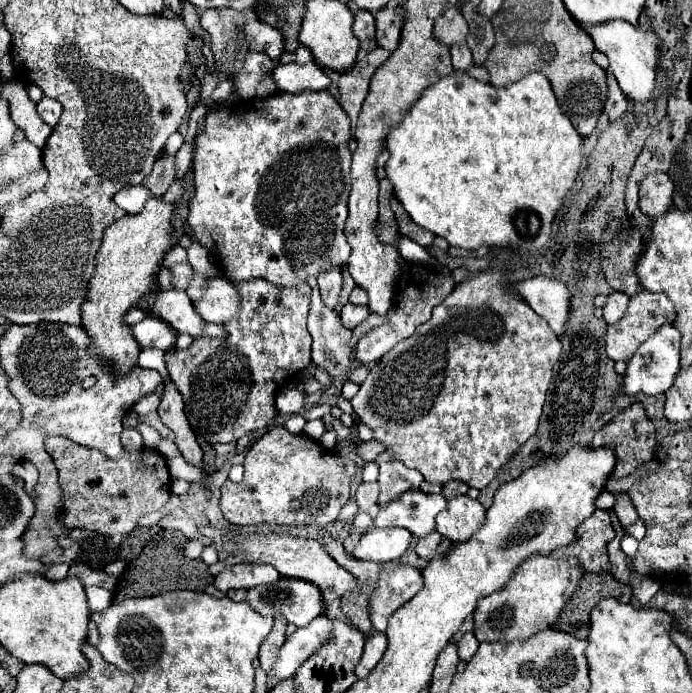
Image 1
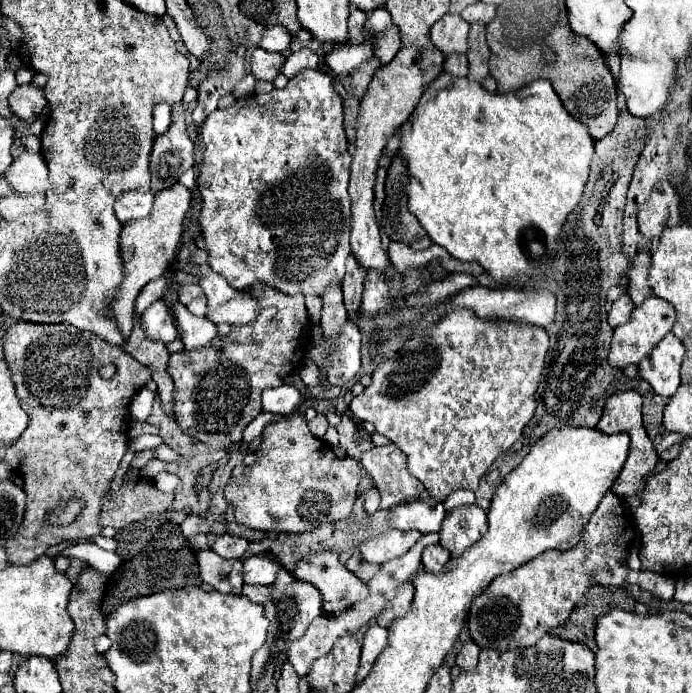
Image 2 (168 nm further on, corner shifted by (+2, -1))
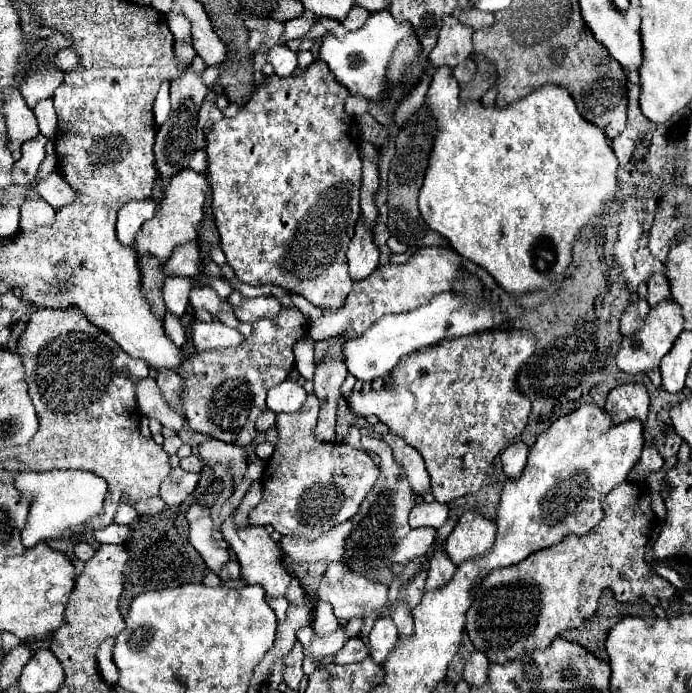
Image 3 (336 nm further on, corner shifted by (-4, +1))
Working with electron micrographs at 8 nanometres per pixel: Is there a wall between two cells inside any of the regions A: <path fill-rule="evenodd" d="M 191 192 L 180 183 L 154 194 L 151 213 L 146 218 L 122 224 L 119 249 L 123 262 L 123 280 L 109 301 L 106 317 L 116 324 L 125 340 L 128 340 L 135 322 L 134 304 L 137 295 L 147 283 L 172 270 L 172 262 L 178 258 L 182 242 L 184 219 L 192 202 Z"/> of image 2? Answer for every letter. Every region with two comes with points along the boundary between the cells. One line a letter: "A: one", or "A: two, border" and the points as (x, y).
A: one

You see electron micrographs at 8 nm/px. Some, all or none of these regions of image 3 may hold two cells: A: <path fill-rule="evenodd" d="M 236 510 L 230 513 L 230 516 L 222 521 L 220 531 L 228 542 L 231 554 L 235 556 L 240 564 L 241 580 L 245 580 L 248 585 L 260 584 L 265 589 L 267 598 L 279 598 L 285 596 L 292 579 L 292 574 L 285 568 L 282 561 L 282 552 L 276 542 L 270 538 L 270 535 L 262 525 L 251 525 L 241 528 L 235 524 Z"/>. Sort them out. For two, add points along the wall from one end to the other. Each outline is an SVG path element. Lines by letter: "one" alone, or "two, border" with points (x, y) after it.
A: one

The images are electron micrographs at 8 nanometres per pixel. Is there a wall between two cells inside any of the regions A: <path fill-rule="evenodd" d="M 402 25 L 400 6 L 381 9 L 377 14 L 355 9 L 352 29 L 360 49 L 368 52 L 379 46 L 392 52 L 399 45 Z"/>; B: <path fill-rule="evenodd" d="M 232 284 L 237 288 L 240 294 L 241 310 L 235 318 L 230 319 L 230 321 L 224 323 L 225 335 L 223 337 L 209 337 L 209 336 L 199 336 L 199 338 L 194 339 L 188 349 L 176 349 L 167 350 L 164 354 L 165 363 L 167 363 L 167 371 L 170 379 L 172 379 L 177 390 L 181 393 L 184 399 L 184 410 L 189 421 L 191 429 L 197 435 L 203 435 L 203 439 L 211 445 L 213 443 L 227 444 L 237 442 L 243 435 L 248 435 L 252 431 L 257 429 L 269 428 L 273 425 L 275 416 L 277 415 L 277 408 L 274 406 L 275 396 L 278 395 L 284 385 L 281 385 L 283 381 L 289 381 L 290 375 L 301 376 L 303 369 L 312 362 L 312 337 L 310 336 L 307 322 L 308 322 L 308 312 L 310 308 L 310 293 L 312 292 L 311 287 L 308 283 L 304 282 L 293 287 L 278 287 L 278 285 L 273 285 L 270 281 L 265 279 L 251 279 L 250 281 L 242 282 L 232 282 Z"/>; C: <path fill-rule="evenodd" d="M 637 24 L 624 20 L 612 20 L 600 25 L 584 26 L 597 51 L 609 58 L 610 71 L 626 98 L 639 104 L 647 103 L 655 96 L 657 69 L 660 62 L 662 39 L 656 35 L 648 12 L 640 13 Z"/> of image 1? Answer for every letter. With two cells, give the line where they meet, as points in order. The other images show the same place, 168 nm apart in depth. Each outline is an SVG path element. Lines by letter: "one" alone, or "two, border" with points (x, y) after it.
A: two, border (374, 14), (375, 41), (378, 45)
B: one
C: one

